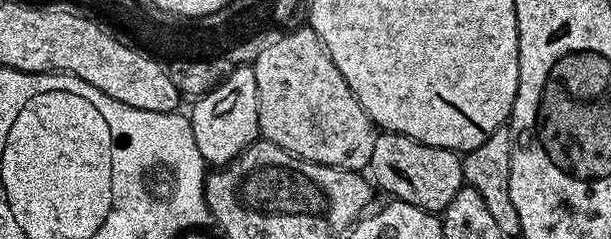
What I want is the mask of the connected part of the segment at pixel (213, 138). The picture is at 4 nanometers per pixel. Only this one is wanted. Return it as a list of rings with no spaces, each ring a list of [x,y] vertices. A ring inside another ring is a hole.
[[[236,66],[213,90],[207,95],[202,95],[194,100],[191,115],[189,114],[189,125],[193,129],[193,141],[195,149],[201,153],[204,164],[218,169],[227,166],[228,163],[238,159],[239,154],[251,146],[260,138],[259,133],[259,106],[257,105],[257,77],[254,66]]]

